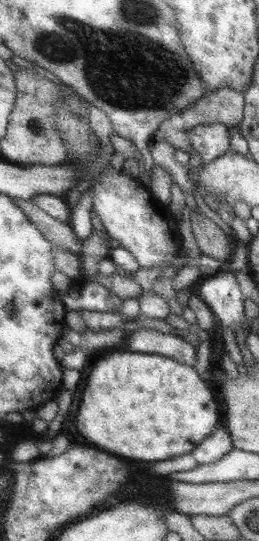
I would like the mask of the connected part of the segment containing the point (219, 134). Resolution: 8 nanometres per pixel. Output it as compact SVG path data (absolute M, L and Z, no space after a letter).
M215 122L214 124L195 126L187 132L190 144L201 156L203 163L209 164L219 159L230 149L230 128Z

